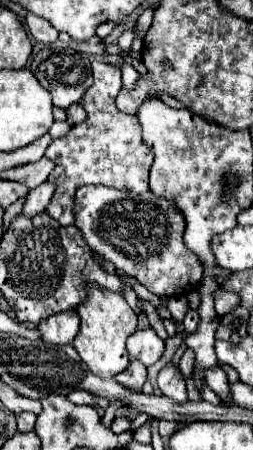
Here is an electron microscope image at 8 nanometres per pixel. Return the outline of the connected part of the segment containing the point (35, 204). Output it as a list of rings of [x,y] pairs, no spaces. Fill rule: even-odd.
[[[45,182],[45,184],[37,186],[35,190],[29,192],[23,214],[25,216],[35,216],[35,214],[43,212],[45,206],[49,206],[49,200],[53,198],[53,194],[55,194],[55,186],[51,182]]]

